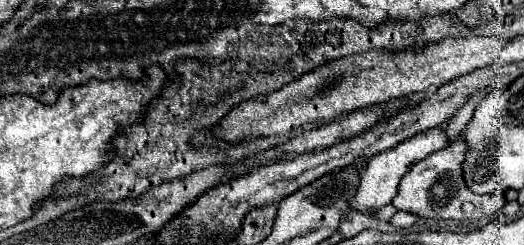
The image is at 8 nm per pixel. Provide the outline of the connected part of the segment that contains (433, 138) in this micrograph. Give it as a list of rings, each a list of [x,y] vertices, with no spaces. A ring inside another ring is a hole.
[[[437,126],[433,130],[427,130],[427,132],[419,132],[417,136],[397,144],[395,148],[389,148],[385,150],[383,154],[375,154],[369,162],[367,162],[367,168],[361,176],[361,182],[359,182],[359,190],[355,194],[355,200],[353,200],[353,208],[359,210],[359,212],[365,212],[365,210],[373,210],[373,208],[381,208],[381,206],[387,206],[391,204],[391,200],[397,196],[399,192],[399,184],[401,184],[401,178],[411,170],[411,166],[415,162],[421,162],[425,160],[427,156],[431,156],[433,152],[445,148],[449,144],[449,136],[445,132],[443,126]]]

